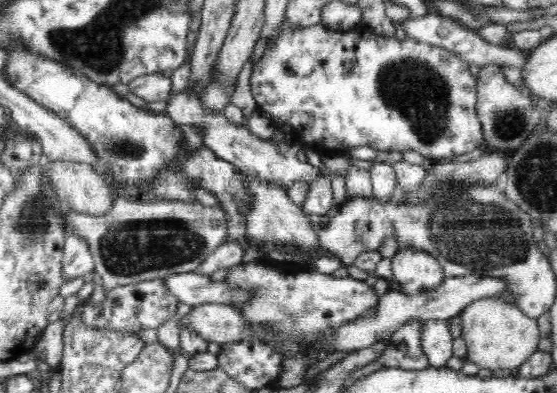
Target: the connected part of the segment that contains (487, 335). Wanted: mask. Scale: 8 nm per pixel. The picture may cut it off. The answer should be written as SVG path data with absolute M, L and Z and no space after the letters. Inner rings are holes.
M493 296L481 298L464 307L460 318L461 337L468 347L465 357L480 368L491 371L496 369L513 371L538 350L537 345L541 338L537 320L527 317L516 303L511 304Z

